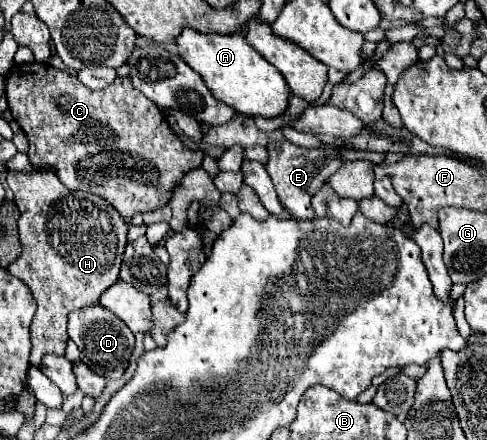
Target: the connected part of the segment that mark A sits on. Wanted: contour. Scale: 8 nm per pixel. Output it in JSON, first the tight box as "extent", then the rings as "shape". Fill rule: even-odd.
{"extent":[176,27,292,117],"shape":[[[184,27],[176,43],[180,49],[180,57],[188,65],[192,65],[196,73],[202,75],[212,95],[234,107],[236,113],[248,117],[278,117],[288,109],[288,99],[292,93],[286,85],[286,79],[258,51],[248,45],[242,33],[226,37],[218,33],[200,33],[196,29]]]}

